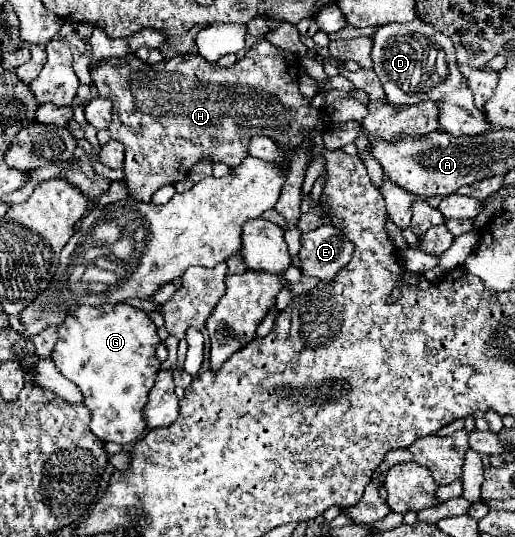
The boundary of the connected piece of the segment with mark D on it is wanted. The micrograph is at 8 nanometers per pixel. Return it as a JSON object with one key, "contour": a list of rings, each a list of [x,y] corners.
{"contour":[[[413,19],[411,23],[389,23],[373,35],[373,71],[379,75],[389,105],[417,105],[421,101],[439,101],[441,129],[455,137],[475,137],[491,129],[483,113],[473,105],[473,95],[457,69],[455,49],[447,35],[435,31],[429,23]]]}

